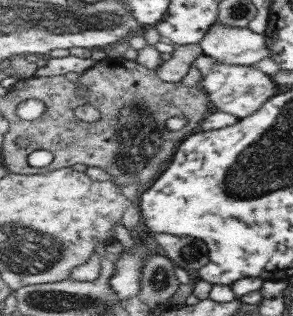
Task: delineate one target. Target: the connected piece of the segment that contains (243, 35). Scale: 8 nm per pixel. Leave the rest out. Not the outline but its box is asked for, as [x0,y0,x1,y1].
[203,21,270,65]

